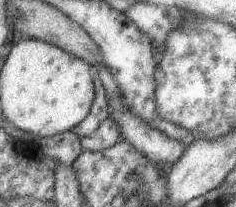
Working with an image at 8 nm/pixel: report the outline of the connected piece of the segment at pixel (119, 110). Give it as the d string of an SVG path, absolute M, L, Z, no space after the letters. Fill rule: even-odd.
M103 62L94 65L97 69L100 82L105 83L107 89L107 98L109 99L109 117L114 118L120 126L124 139L129 140L138 148L138 151L143 151L151 160L154 160L160 165L168 168L172 167L183 155L188 147L188 143L175 140L163 131L156 129L149 121L142 119L136 115L126 104L124 94L121 92L119 83L114 77L113 71Z

